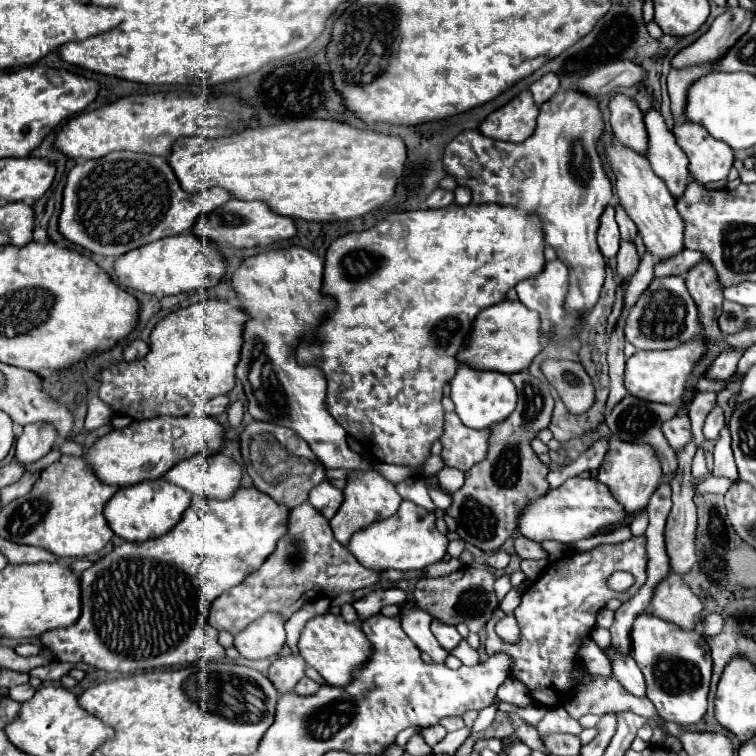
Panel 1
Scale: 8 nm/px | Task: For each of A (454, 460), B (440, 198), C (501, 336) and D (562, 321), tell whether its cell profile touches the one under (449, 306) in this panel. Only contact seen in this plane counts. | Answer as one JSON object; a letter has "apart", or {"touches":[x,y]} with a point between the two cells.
{"A":{"touches":[443,426]},"B":{"touches":[439,207]},"C":{"touches":[471,327]},"D":{"touches":[531,276]}}

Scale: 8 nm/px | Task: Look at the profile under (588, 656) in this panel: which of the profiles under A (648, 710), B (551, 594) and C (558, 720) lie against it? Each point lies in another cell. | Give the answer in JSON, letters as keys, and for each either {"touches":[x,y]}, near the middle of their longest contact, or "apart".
{"A":{"touches":[599,674]},"B":{"touches":[579,647]},"C":"apart"}

